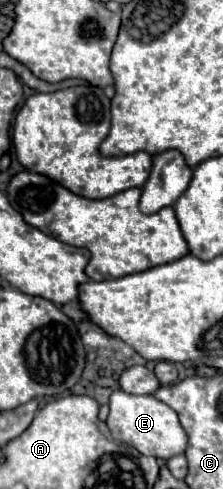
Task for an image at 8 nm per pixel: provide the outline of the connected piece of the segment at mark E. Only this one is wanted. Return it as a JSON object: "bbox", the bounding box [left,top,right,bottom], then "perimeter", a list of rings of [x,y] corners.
{"bbox":[107,390,187,460],"perimeter":[[[115,390],[109,400],[109,418],[107,426],[111,436],[127,446],[137,448],[145,456],[169,460],[175,454],[183,454],[187,448],[187,432],[183,430],[177,414],[165,402],[159,402],[153,396],[135,396],[123,390]]]}

